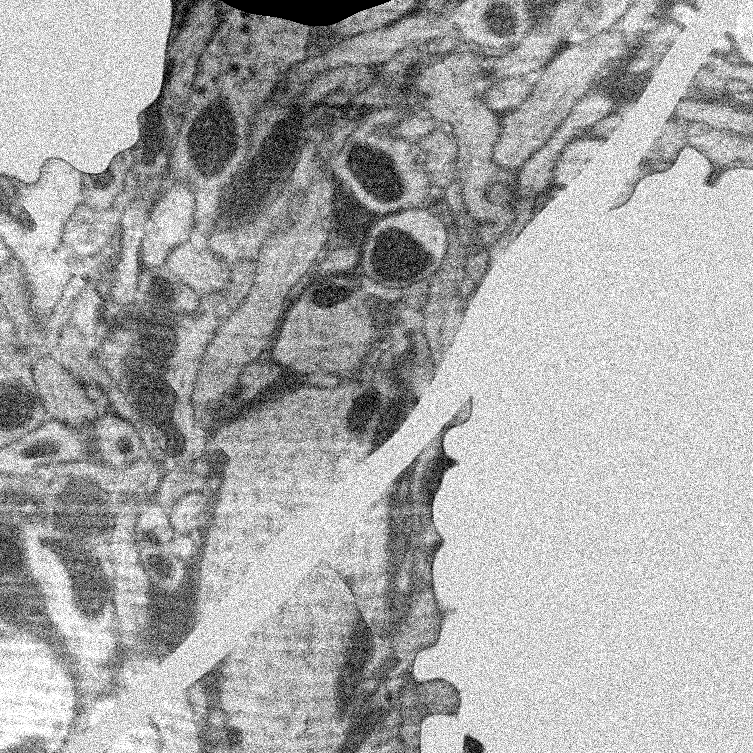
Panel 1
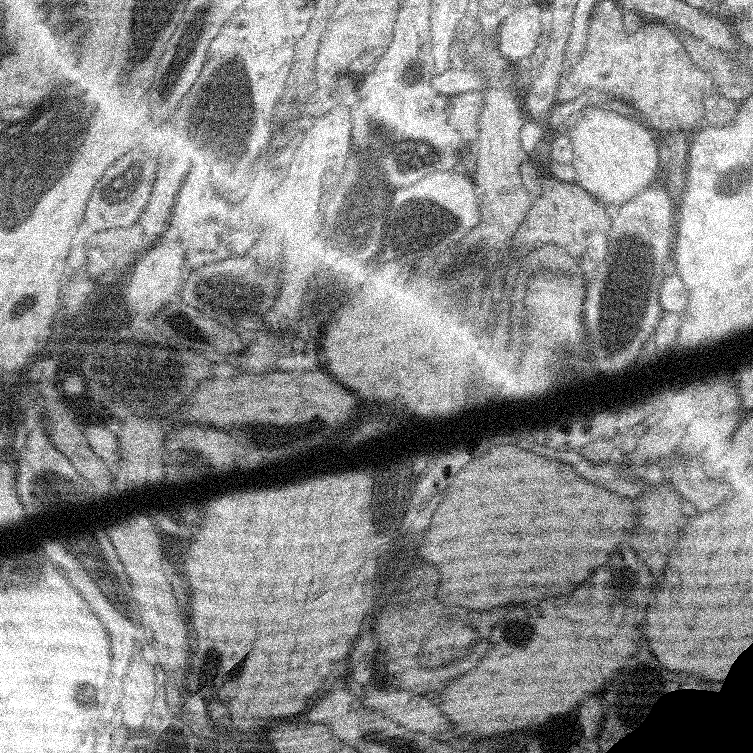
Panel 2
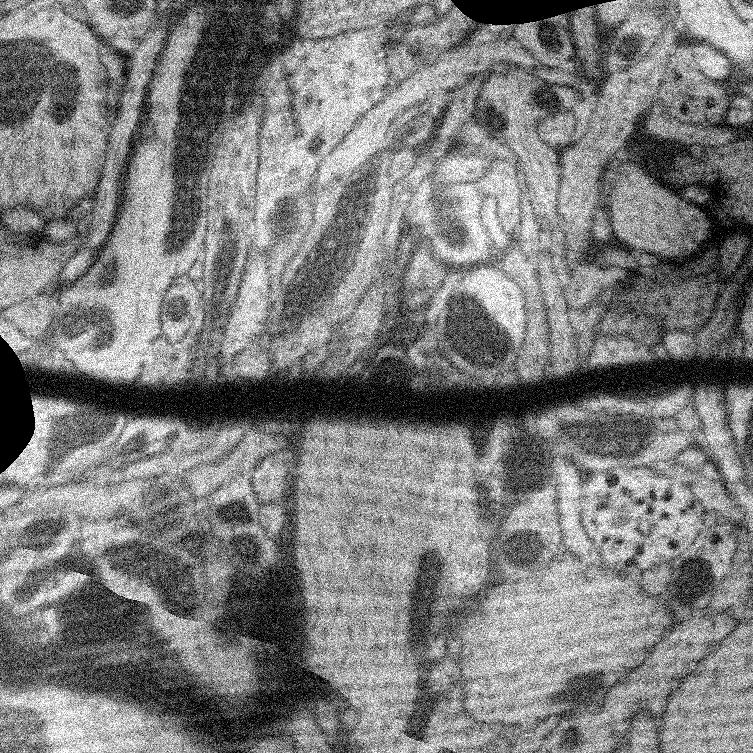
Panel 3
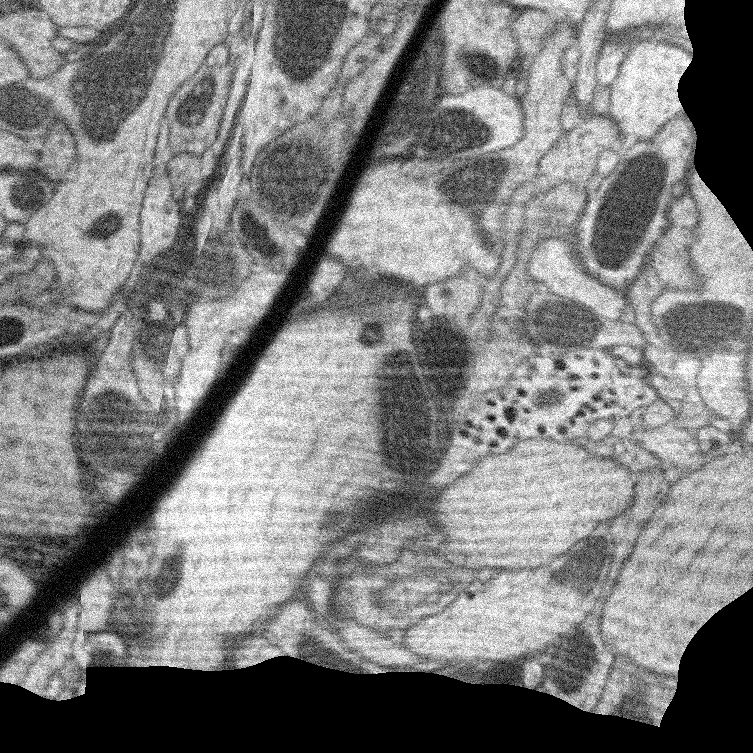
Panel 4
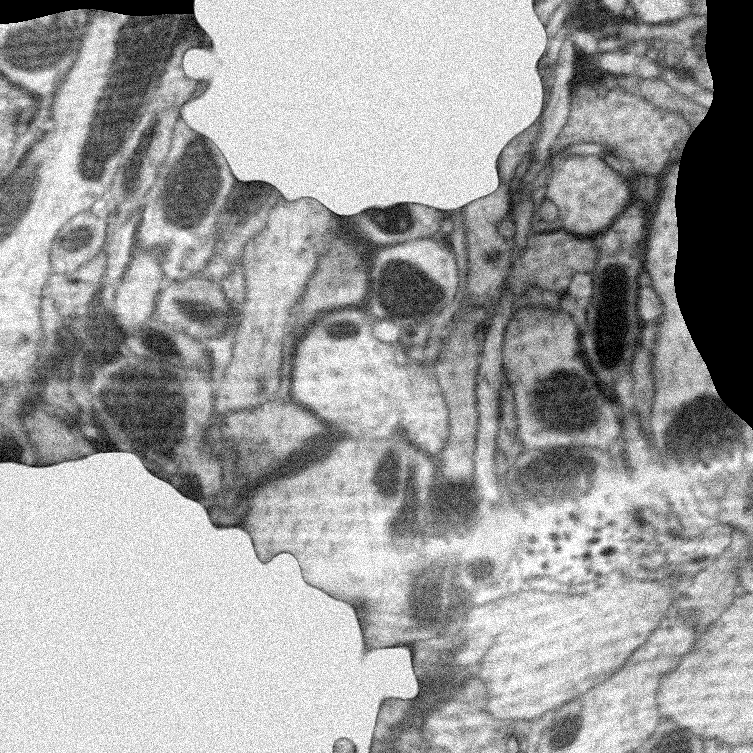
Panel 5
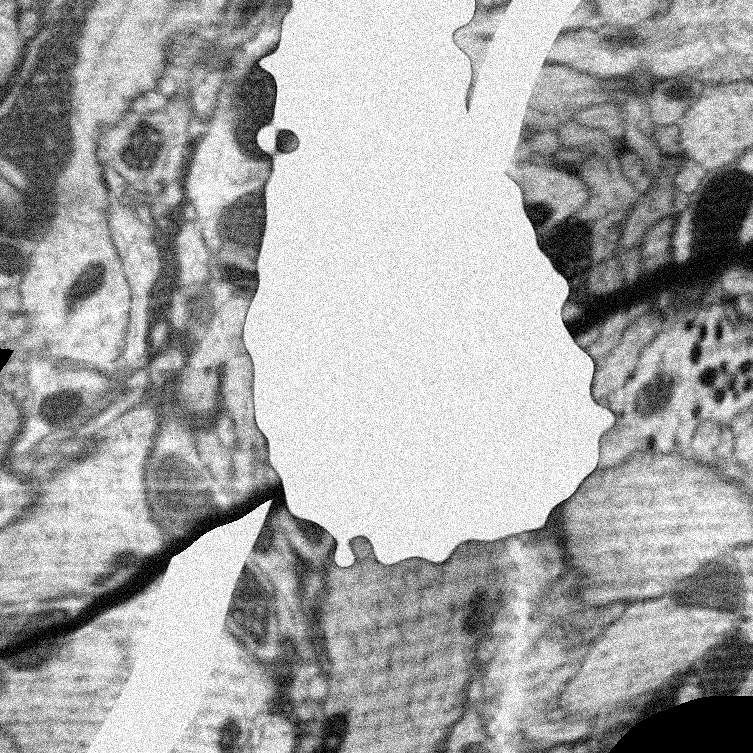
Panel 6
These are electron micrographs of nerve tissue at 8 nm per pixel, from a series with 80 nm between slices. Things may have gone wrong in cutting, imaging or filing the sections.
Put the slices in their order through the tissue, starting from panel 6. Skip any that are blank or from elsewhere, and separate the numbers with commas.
6, 4, 2, 5, 1, 3

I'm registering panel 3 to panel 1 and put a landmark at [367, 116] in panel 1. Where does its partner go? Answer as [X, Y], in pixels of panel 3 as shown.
[444, 148]

